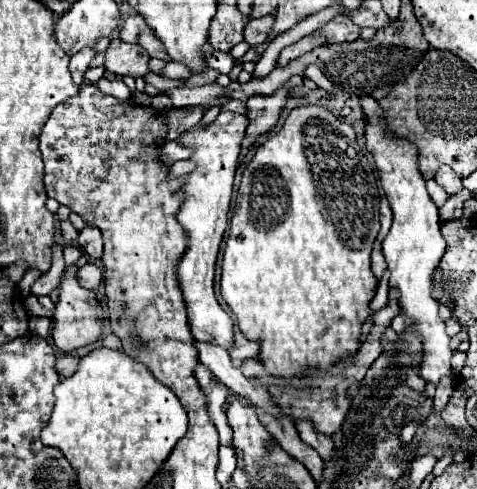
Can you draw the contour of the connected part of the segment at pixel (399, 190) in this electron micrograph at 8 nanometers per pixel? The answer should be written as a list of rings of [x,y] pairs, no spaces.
[[[360,96],[360,104],[368,118],[366,148],[374,154],[382,188],[394,212],[392,228],[382,242],[382,252],[390,270],[390,288],[396,288],[400,292],[400,312],[412,320],[412,324],[406,326],[406,330],[412,330],[422,340],[422,360],[416,368],[416,374],[424,378],[428,384],[438,386],[438,382],[452,372],[450,358],[454,354],[454,350],[450,348],[450,336],[446,334],[446,320],[440,318],[440,304],[432,296],[434,272],[446,250],[446,242],[440,234],[438,208],[430,200],[424,186],[424,178],[416,166],[416,146],[412,146],[408,140],[396,140],[394,136],[388,136],[388,132],[384,132],[382,110],[374,98]]]

